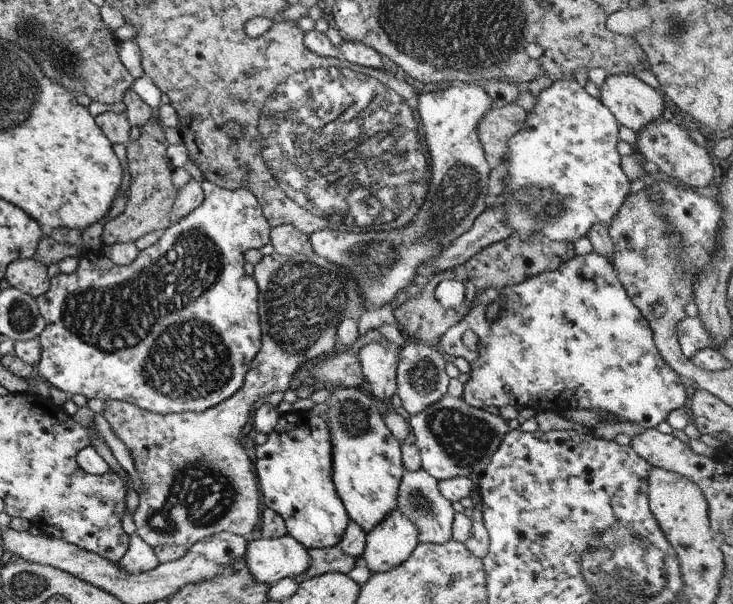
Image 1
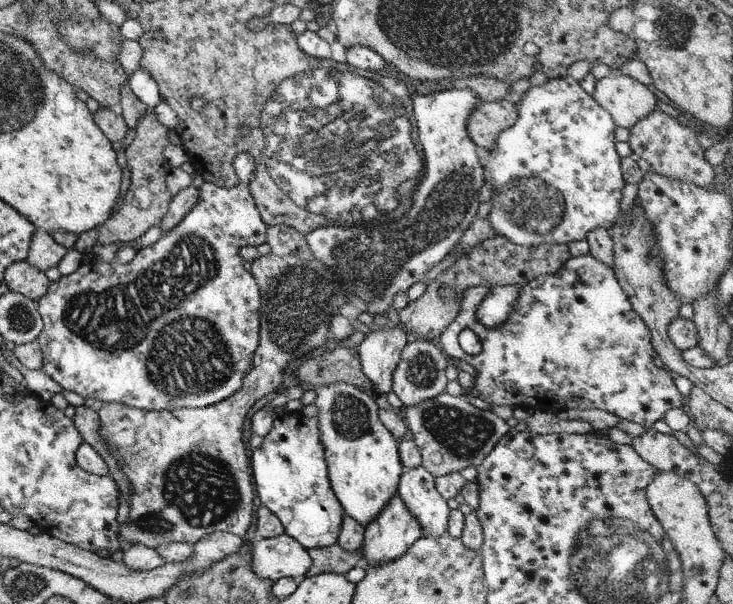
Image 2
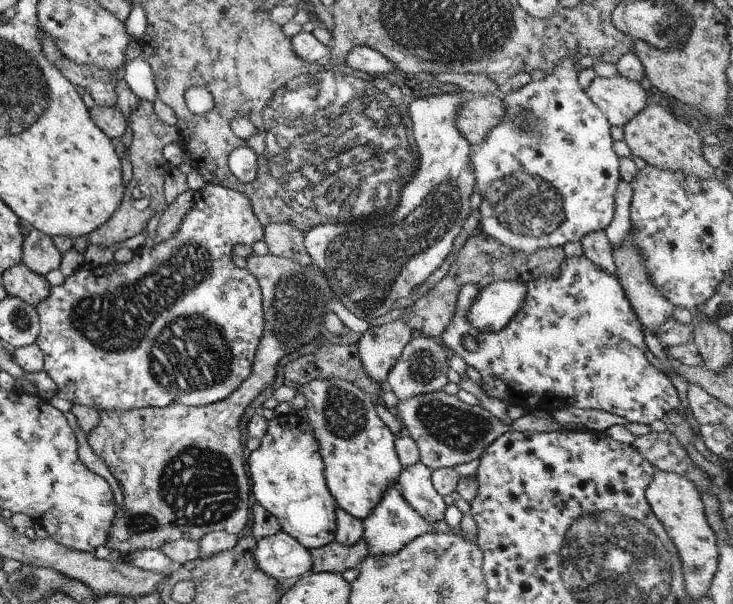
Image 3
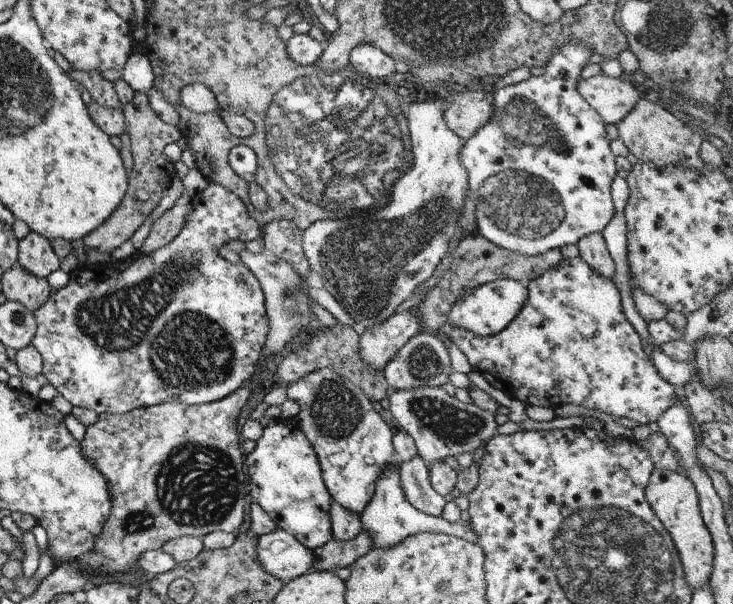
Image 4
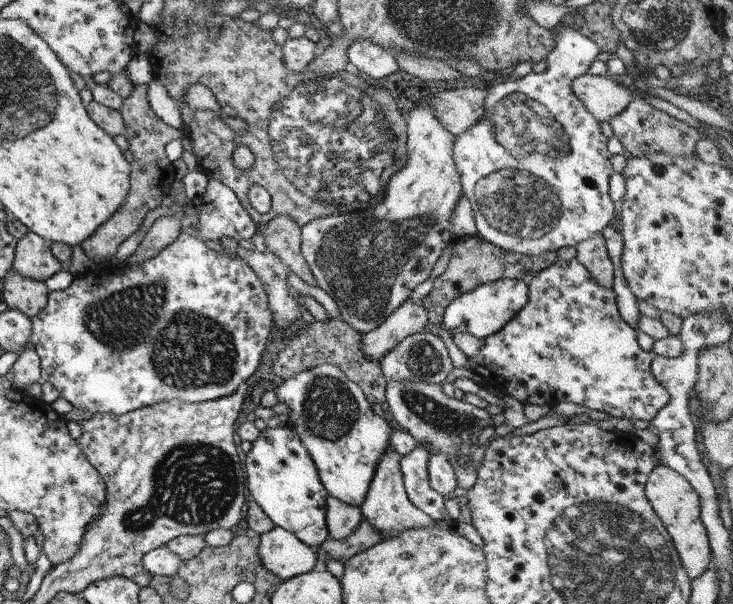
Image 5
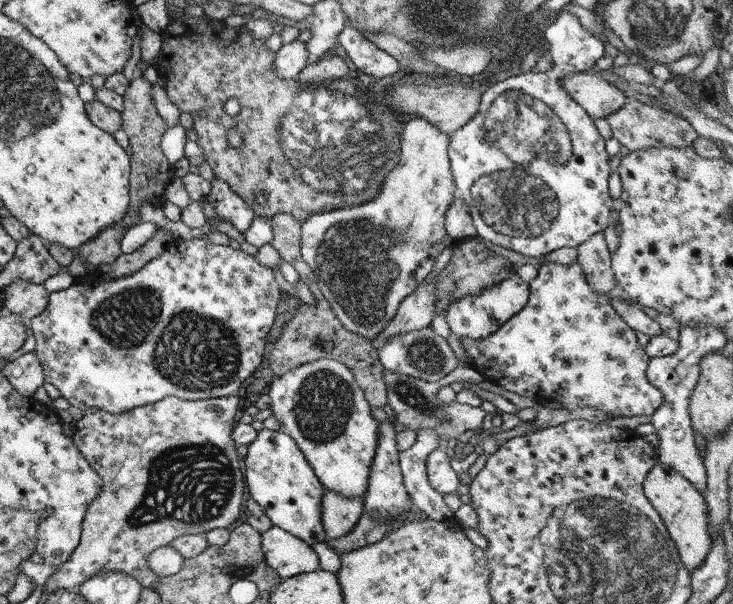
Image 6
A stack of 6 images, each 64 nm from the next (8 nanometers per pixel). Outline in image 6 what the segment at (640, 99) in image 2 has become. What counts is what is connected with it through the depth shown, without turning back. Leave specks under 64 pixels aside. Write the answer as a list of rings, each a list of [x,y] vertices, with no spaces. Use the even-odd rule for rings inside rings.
[[[577,72],[561,78],[559,86],[585,110],[589,118],[607,118],[626,103],[626,93],[611,85],[608,76],[595,72]]]

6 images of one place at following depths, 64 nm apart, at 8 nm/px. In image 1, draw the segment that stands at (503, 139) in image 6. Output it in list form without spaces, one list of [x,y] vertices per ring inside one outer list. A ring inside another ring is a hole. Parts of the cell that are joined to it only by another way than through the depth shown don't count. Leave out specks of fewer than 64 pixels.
[[[573,79],[569,81],[559,80],[553,82],[551,86],[547,86],[545,90],[541,90],[535,98],[535,104],[533,108],[525,114],[522,121],[522,128],[516,131],[506,141],[506,153],[502,158],[502,164],[505,165],[506,178],[503,178],[504,186],[503,193],[509,193],[509,196],[505,196],[505,202],[500,204],[500,210],[504,215],[504,224],[512,231],[511,236],[517,237],[533,237],[542,235],[548,240],[554,242],[566,241],[573,243],[579,238],[586,236],[589,228],[592,228],[595,224],[609,225],[611,220],[615,217],[615,214],[619,211],[621,204],[629,194],[630,182],[623,175],[620,168],[620,155],[617,153],[616,145],[619,142],[618,139],[618,125],[614,120],[614,117],[607,111],[605,106],[602,106],[600,102],[585,93],[584,88],[581,88],[577,82]]]

